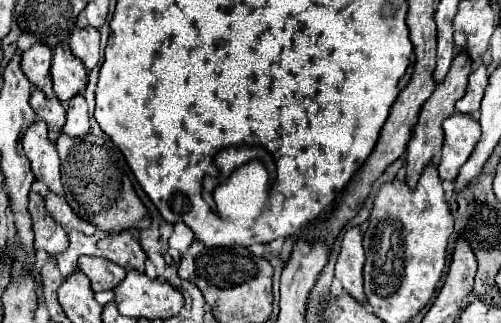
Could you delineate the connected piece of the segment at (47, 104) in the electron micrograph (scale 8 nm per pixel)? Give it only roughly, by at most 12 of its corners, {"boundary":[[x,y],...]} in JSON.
{"boundary":[[41,89],[31,95],[31,107],[47,123],[49,139],[65,123],[65,109],[57,97],[47,99]]}

